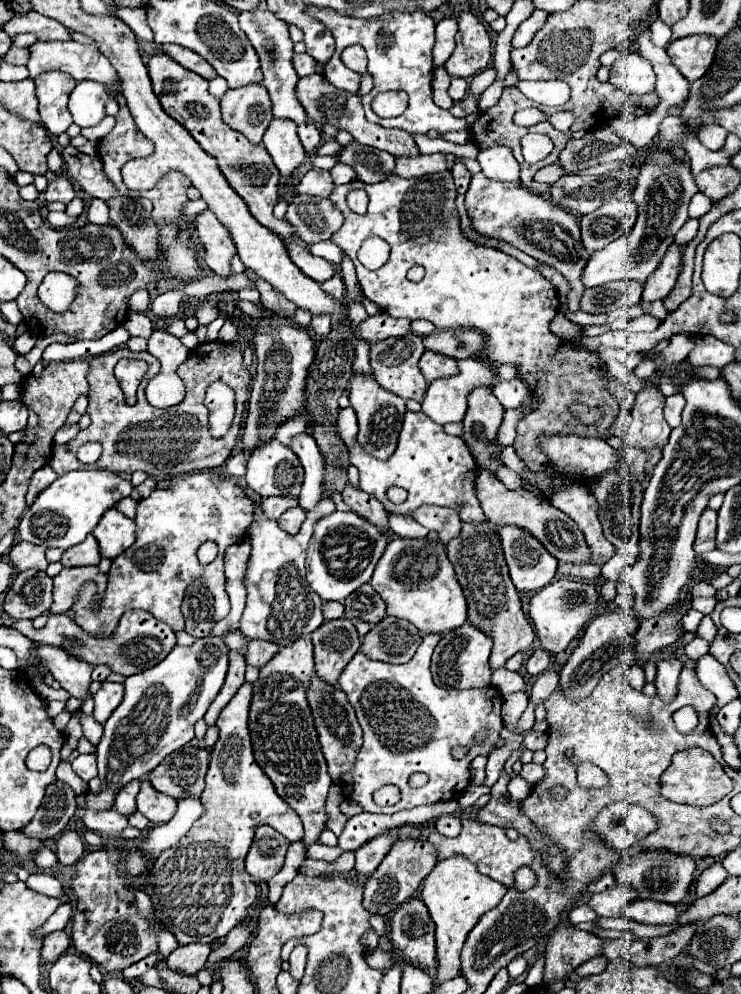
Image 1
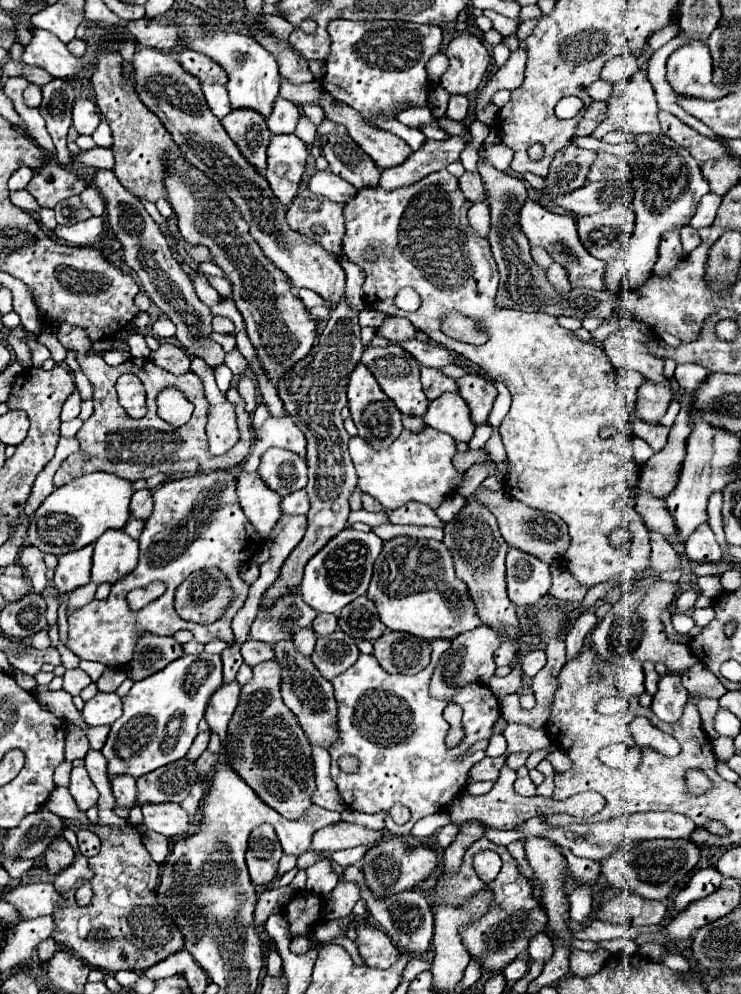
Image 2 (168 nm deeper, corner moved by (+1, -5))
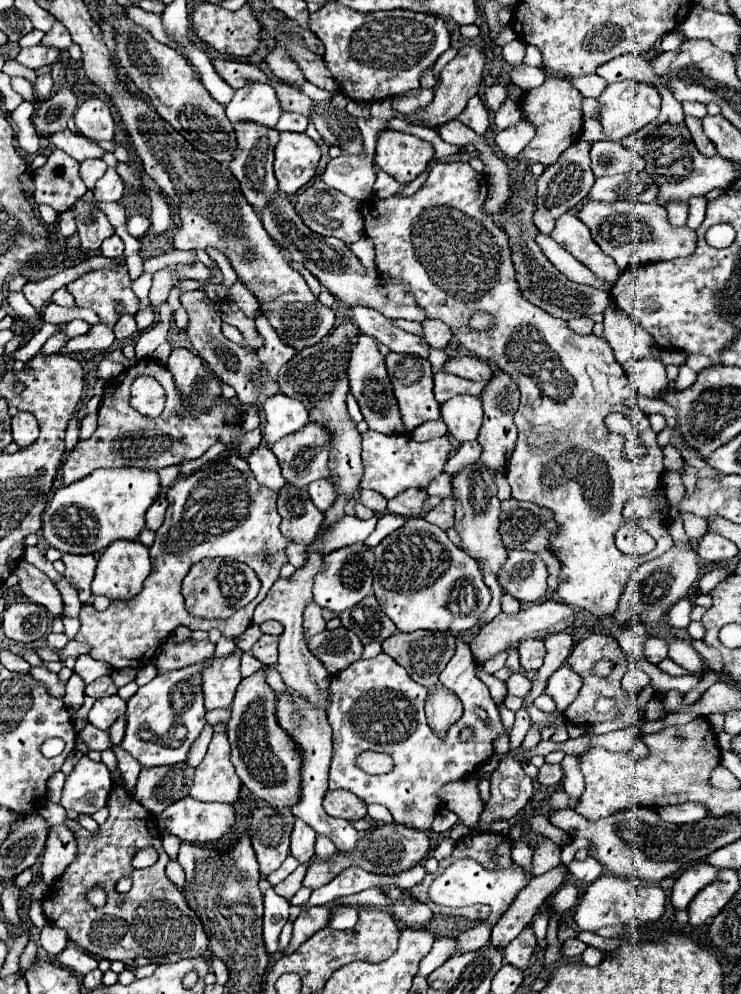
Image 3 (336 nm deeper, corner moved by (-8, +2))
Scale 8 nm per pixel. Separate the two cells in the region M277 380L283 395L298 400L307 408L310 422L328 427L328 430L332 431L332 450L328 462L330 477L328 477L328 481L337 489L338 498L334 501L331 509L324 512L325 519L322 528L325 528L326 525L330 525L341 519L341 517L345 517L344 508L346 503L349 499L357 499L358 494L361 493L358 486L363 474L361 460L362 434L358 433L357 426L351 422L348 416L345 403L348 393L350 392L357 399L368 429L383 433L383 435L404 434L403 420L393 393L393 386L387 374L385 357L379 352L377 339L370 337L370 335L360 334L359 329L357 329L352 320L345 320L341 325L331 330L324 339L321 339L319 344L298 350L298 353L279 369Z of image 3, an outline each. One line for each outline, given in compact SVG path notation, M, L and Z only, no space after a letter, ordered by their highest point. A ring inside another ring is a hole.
M345 320L341 325L330 331L328 335L315 346L298 350L291 360L278 371L278 383L283 395L296 399L307 408L310 422L328 427L332 431L332 450L329 458L330 477L328 481L338 491L338 498L331 509L324 512L325 519L322 528L345 517L345 506L349 499L357 499L359 482L363 474L361 460L362 434L357 426L351 422L346 409L346 398L350 392L347 379L347 364L352 339L360 335L359 329L352 320Z
M360 334L352 339L347 364L347 379L350 393L357 399L368 429L383 435L404 434L403 420L393 393L393 386L386 370L385 357L379 352L379 342L370 335Z

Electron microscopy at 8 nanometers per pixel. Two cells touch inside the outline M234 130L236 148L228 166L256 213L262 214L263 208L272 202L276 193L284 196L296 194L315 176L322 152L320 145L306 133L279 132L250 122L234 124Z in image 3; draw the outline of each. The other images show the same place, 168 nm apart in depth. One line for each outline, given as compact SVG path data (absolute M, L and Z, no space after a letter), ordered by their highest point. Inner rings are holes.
M240 122L234 124L236 148L230 163L231 173L240 185L240 190L256 213L262 214L263 208L271 203L278 193L278 182L274 175L274 152L279 134L278 130L264 127L259 123Z
M280 132L274 152L274 175L280 194L293 195L308 185L322 156L319 148L306 133Z

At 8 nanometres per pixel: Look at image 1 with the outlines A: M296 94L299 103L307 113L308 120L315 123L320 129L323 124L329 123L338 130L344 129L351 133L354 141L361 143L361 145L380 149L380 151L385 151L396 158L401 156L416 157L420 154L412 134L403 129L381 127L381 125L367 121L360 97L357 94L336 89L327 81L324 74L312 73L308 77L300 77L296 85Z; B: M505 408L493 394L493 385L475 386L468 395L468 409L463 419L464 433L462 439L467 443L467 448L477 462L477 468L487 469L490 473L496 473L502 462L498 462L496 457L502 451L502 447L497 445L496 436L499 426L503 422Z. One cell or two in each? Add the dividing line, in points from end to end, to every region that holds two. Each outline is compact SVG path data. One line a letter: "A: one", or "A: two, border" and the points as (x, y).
A: one
B: one

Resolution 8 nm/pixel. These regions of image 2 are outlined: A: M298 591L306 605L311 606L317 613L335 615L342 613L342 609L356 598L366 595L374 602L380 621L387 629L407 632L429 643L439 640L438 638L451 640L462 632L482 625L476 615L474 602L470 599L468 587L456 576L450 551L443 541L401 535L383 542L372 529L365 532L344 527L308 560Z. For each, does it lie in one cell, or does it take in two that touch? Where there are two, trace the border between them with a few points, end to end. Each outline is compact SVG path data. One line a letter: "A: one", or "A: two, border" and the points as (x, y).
A: two, border (384, 542), (373, 564), (366, 594)

